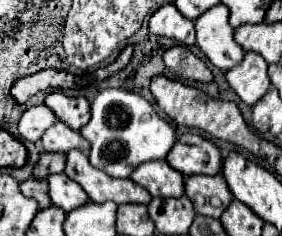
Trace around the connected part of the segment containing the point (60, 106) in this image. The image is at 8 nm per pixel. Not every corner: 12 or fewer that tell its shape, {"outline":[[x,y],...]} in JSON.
{"outline":[[49,93],[45,105],[71,129],[89,123],[91,103],[85,97]]}

